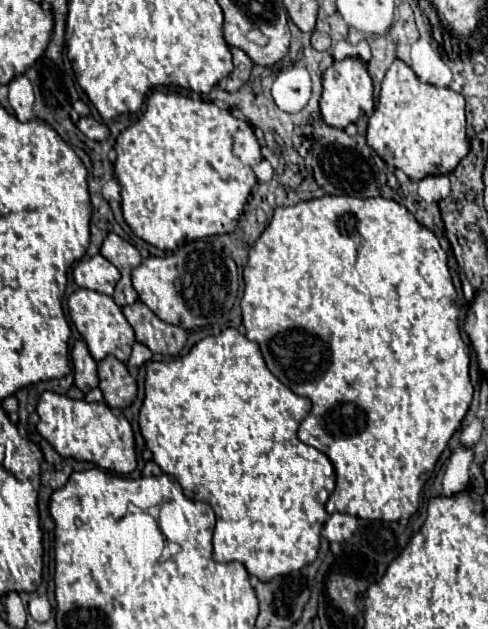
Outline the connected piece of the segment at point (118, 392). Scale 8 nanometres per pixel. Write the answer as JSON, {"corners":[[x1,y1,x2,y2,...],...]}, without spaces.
{"corners":[[106,356,98,362,98,378,104,400,110,408,126,408,136,398,136,380,126,370,126,364,114,356]]}

